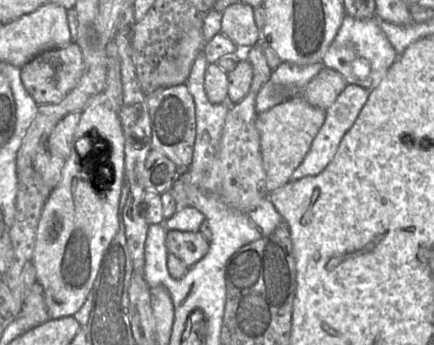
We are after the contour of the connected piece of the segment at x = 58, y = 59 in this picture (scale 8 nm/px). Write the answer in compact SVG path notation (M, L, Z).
M69 43L61 48L45 50L21 68L21 81L37 105L60 102L78 84L84 69L79 45Z

